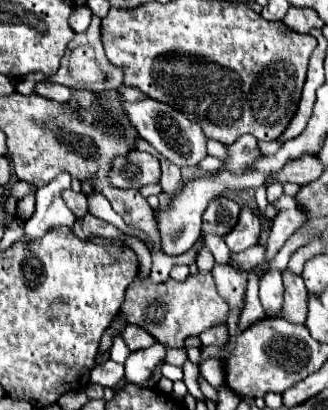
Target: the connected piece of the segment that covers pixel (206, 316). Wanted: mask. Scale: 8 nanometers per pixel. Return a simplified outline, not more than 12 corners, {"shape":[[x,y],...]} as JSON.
{"shape":[[214,276],[134,280],[120,316],[158,342],[228,322]]}

